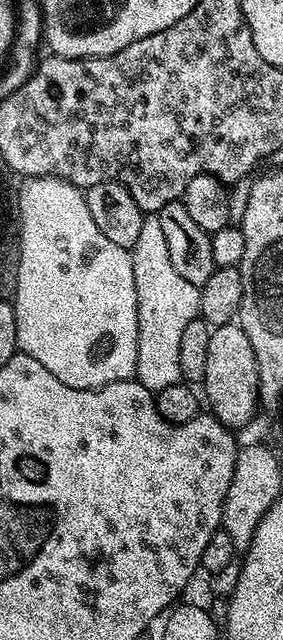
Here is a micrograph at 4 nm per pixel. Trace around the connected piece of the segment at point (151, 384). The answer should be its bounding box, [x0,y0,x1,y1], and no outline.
[130,214,200,393]

